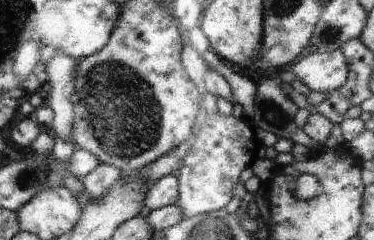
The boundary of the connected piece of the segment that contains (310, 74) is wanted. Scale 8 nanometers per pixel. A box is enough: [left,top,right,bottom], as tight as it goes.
[291,49,348,94]

